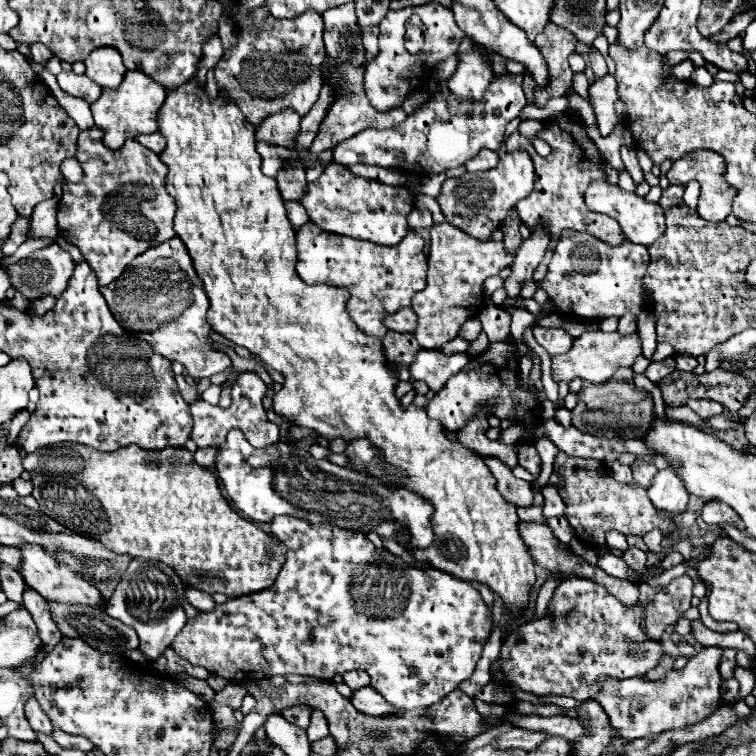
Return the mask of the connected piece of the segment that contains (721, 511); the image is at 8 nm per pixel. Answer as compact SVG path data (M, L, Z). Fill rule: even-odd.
M707 502L703 506L703 520L707 524L717 524L717 526L731 524L739 530L745 530L745 524L743 524L743 520L739 520L739 514L733 512L731 508L727 508L725 504L719 504L719 502Z

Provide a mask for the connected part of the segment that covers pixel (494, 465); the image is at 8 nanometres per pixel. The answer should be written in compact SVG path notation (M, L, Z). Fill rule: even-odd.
M485 458L485 464L497 480L497 490L507 502L515 504L517 508L529 508L533 504L533 490L529 482L515 478L511 470L497 458Z

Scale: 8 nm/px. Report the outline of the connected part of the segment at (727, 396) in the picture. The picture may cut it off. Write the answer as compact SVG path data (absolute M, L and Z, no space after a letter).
M717 368L713 372L703 372L703 374L695 374L695 372L681 372L681 370L673 370L671 376L667 376L661 384L661 394L663 394L663 400L669 408L679 408L679 406L685 406L687 400L701 400L701 398L707 398L707 400L715 400L719 404L723 404L725 410L729 410L731 414L737 414L747 398L751 396L751 388L753 384L745 378L745 376L739 376L737 372L727 372L725 368Z

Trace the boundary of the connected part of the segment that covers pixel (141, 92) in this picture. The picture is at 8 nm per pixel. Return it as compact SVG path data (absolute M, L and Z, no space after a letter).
M129 70L117 90L103 90L101 98L91 104L95 126L99 126L105 134L103 144L111 150L119 150L129 138L157 132L157 112L163 106L165 96L165 86L161 86L141 70Z

